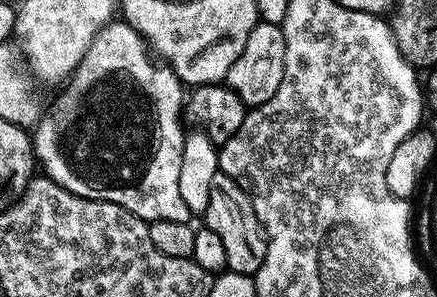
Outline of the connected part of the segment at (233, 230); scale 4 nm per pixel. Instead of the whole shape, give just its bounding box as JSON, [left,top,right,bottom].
[205,173,267,277]

